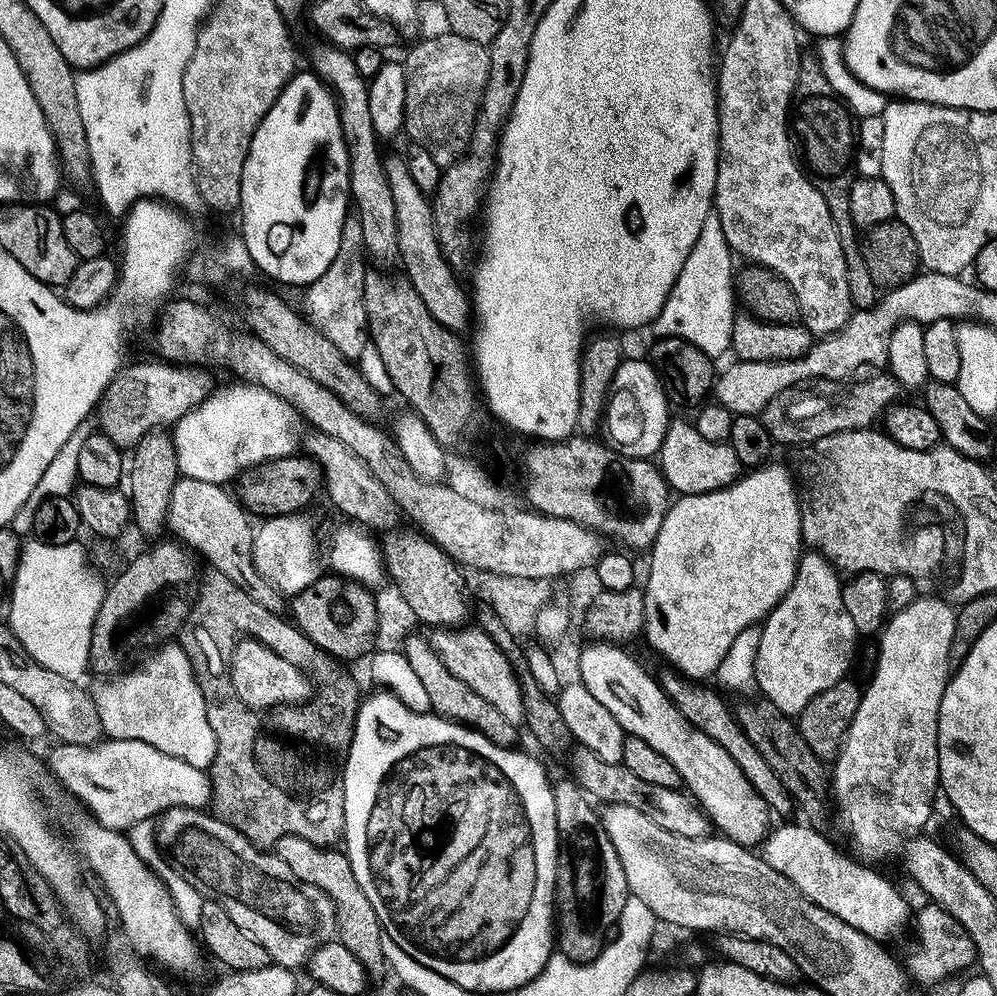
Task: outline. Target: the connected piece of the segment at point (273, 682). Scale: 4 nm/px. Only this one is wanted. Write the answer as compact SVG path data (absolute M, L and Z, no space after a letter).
M241 639L232 650L230 667L232 685L238 698L242 698L242 702L246 702L246 706L253 710L276 710L281 706L300 706L314 692L313 681L312 684L308 681L311 679L306 675L304 669L286 662L284 656L274 654L271 649L258 640Z

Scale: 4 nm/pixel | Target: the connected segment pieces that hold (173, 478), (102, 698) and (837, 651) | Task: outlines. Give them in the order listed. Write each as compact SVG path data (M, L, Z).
M153 430L141 438L130 456L130 471L126 476L127 491L131 497L134 528L144 536L159 537L165 531L168 522L168 507L170 494L174 490L176 481L180 479L178 454L171 435L164 430Z
M164 642L137 668L121 671L118 678L104 678L92 692L103 735L110 740L137 740L174 754L190 766L211 769L216 753L214 730L206 719L206 700L196 681L190 658L178 642Z
M819 550L805 551L790 590L760 628L755 687L758 692L760 688L763 699L774 702L789 718L799 717L810 698L849 675L858 634L846 606L842 606L843 589L841 573L824 555Z

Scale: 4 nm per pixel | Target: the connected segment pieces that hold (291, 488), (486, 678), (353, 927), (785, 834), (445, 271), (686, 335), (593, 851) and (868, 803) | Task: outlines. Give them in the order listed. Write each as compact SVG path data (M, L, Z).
M307 454L284 456L269 464L259 465L243 477L244 485L238 491L238 499L249 513L261 512L261 517L291 516L299 513L316 495L322 492L325 483L323 470L317 460Z
M464 626L459 630L432 628L429 633L426 636L429 646L435 650L438 658L442 658L442 666L446 666L446 670L450 670L454 678L466 682L466 686L470 686L470 690L474 690L478 698L486 698L486 702L490 702L490 706L495 706L498 714L506 718L506 722L519 725L523 721L524 712L519 678L516 677L506 656L502 654L502 650L486 633L476 626Z
M297 836L278 838L278 842L274 845L274 855L282 858L282 862L286 862L286 866L290 866L290 870L294 870L298 879L310 886L318 886L318 890L322 890L332 900L332 906L336 911L336 930L339 943L344 944L346 950L350 950L350 954L354 954L354 958L358 958L358 962L362 962L369 977L376 978L380 971L385 971L386 963L380 936L382 929L380 920L376 917L376 907L373 906L372 897L366 891L365 885L357 878L356 871L350 866L347 855L335 847L319 848L314 846L314 842L306 842L306 838L298 838Z
M788 824L776 830L771 829L760 846L760 857L773 870L782 874L795 885L804 897L822 906L828 913L842 919L848 926L854 927L860 933L866 934L872 940L887 941L896 935L909 923L912 910L909 910L905 898L894 888L893 884L865 863L852 860L850 857L836 850L835 846L824 838L818 831L802 824Z
M399 155L388 156L384 162L386 182L390 182L390 194L394 198L394 214L398 218L398 257L404 263L406 279L418 290L418 298L426 302L426 310L434 314L434 318L442 327L453 334L460 334L464 327L469 327L474 313L470 305L467 291L460 289L456 281L457 273L448 264L448 259L440 251L436 223L432 213L432 202L429 193L418 190L410 170L406 170L406 162Z
M713 210L708 213L706 222L702 222L702 234L698 234L698 242L694 242L694 250L690 250L690 258L686 258L686 266L682 266L662 310L656 316L655 335L657 337L677 336L678 339L692 343L711 358L718 358L723 352L727 353L732 346L732 327L738 315L738 293L734 287L732 260L734 261L734 253L728 247L726 234L722 234L720 216Z
M565 778L565 780L555 781L552 793L556 799L556 830L557 833L562 834L562 843L559 845L558 855L556 857L556 899L554 901L554 912L558 917L558 952L576 964L587 964L589 960L596 959L599 952L604 949L606 943L604 928L610 927L609 929L611 929L619 921L620 915L622 914L622 906L626 906L630 895L628 883L626 882L626 870L622 870L622 862L610 842L610 838L606 834L604 825L600 822L597 809L594 810L591 808L593 805L590 803L589 797L586 795L584 789L575 780Z
M921 595L914 602L910 602L905 608L893 611L890 619L885 623L879 633L880 653L876 656L876 669L872 672L872 681L868 688L863 689L860 697L860 705L854 714L854 718L848 727L848 733L844 739L844 744L840 747L840 755L836 757L830 768L830 792L836 796L836 812L840 815L840 820L844 823L844 828L848 831L848 836L852 839L852 844L861 852L863 859L868 862L872 860L884 860L887 856L892 856L905 847L906 838L919 833L920 828L932 816L932 799L938 796L938 785L940 782L940 771L938 770L938 722L940 721L940 707L942 706L942 694L946 690L950 679L950 646L951 639L954 638L957 609L949 604L947 600L941 600L939 596Z

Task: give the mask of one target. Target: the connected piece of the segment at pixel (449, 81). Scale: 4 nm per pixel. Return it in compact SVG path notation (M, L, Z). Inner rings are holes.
M441 32L441 36L432 36L410 49L408 57L403 57L402 63L406 82L403 131L408 132L407 139L411 143L426 146L430 158L434 158L434 162L438 162L443 170L461 159L473 143L476 112L480 108L480 99L488 81L488 49L483 44L476 44L453 32Z

